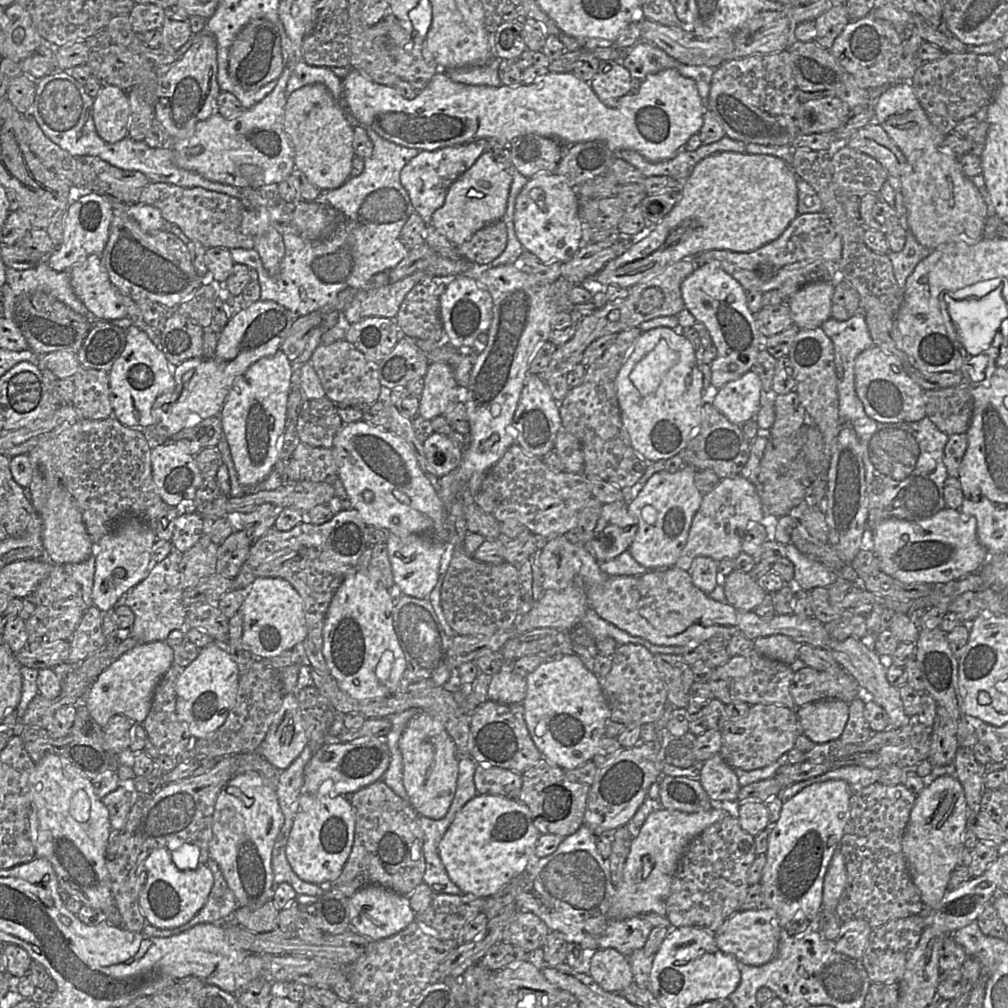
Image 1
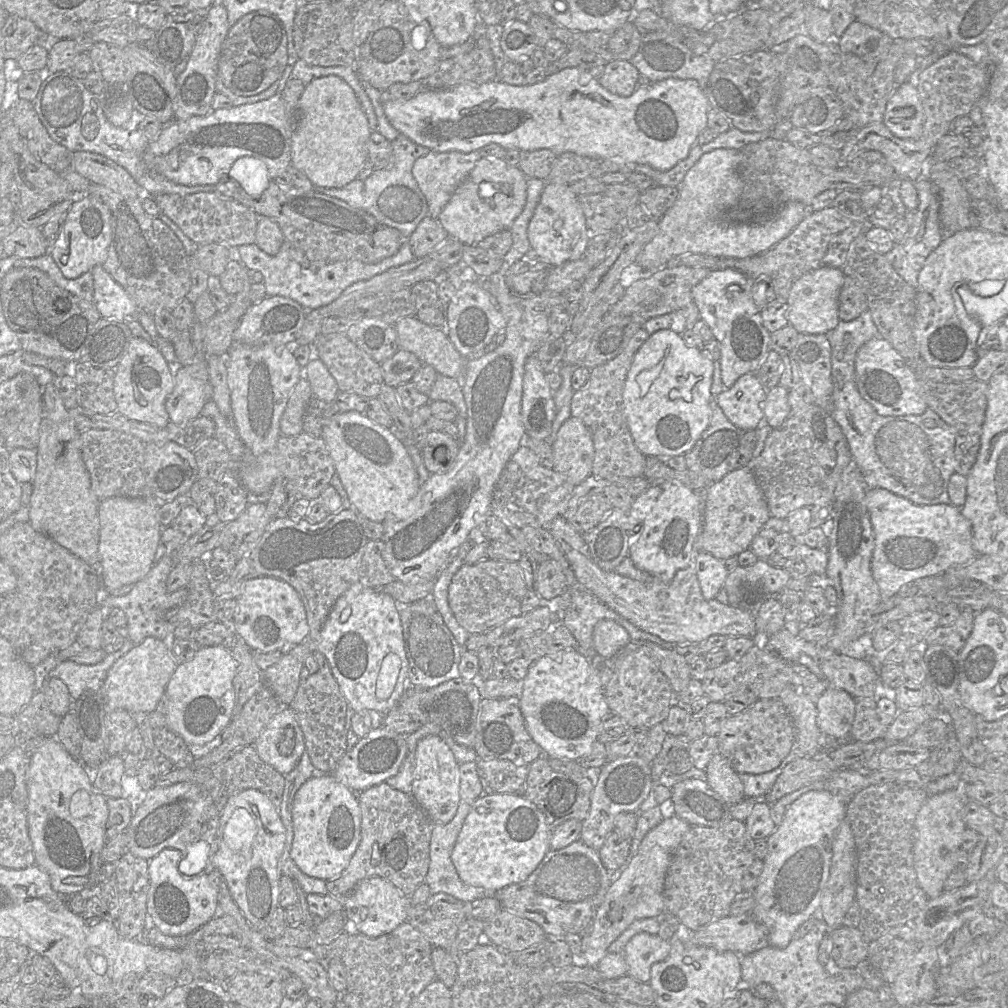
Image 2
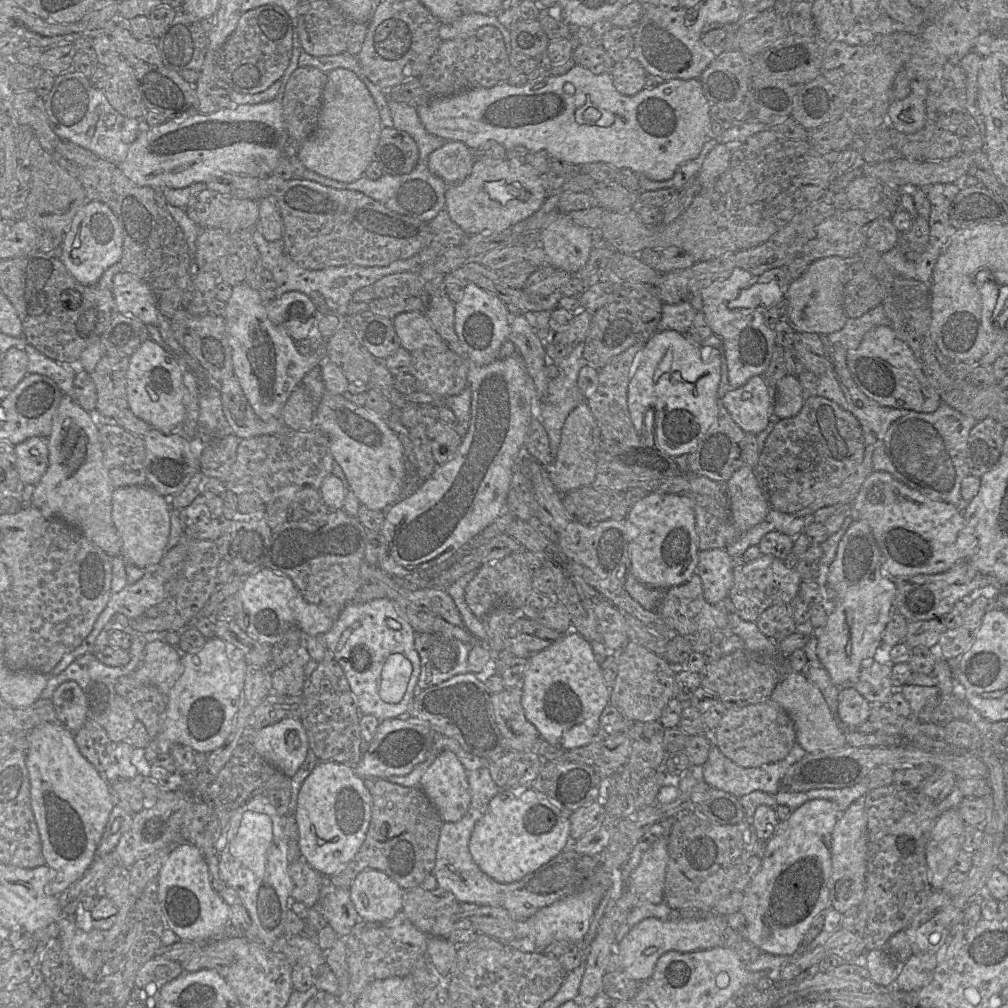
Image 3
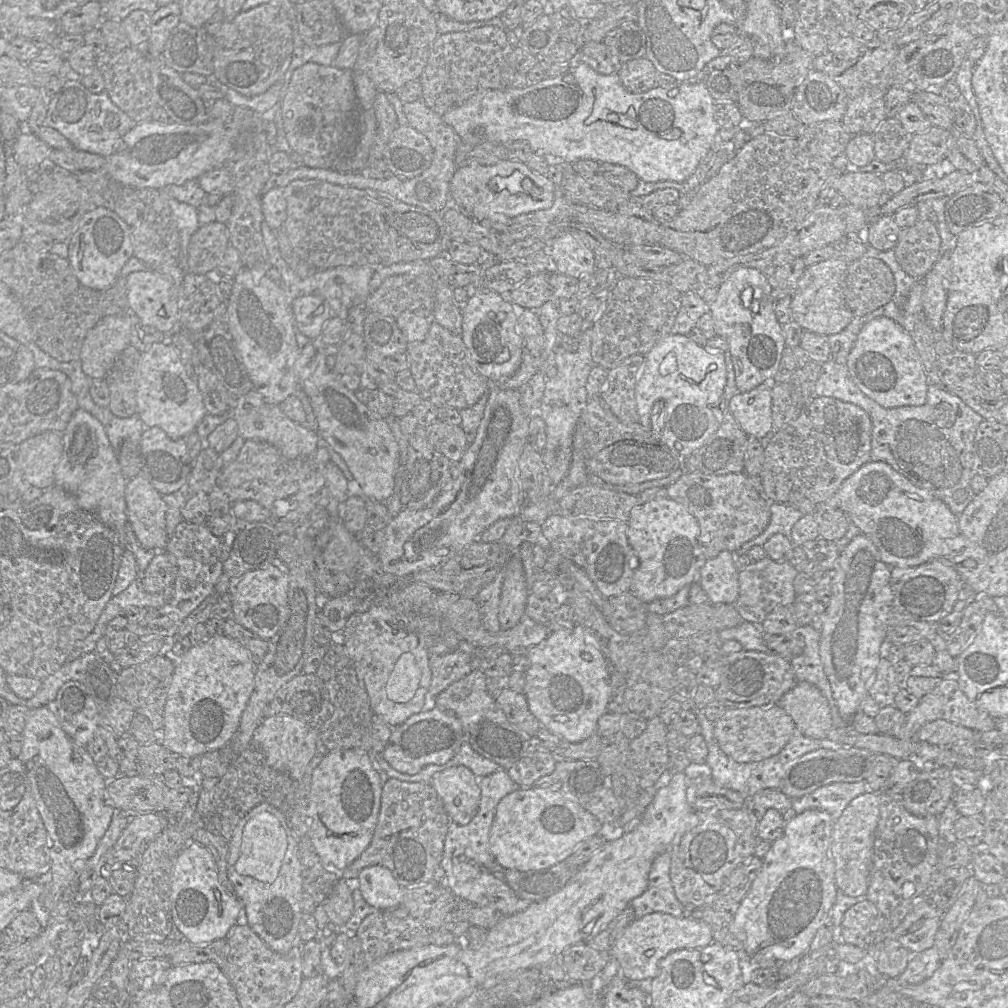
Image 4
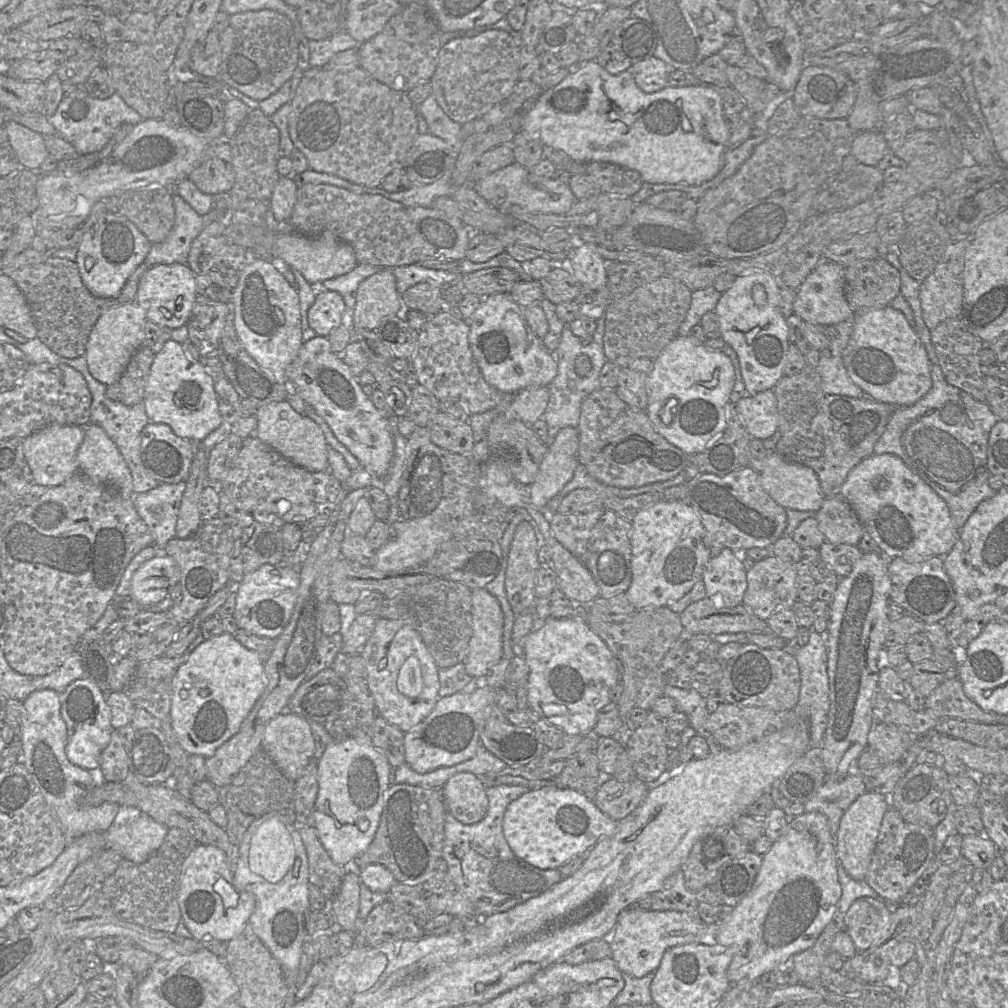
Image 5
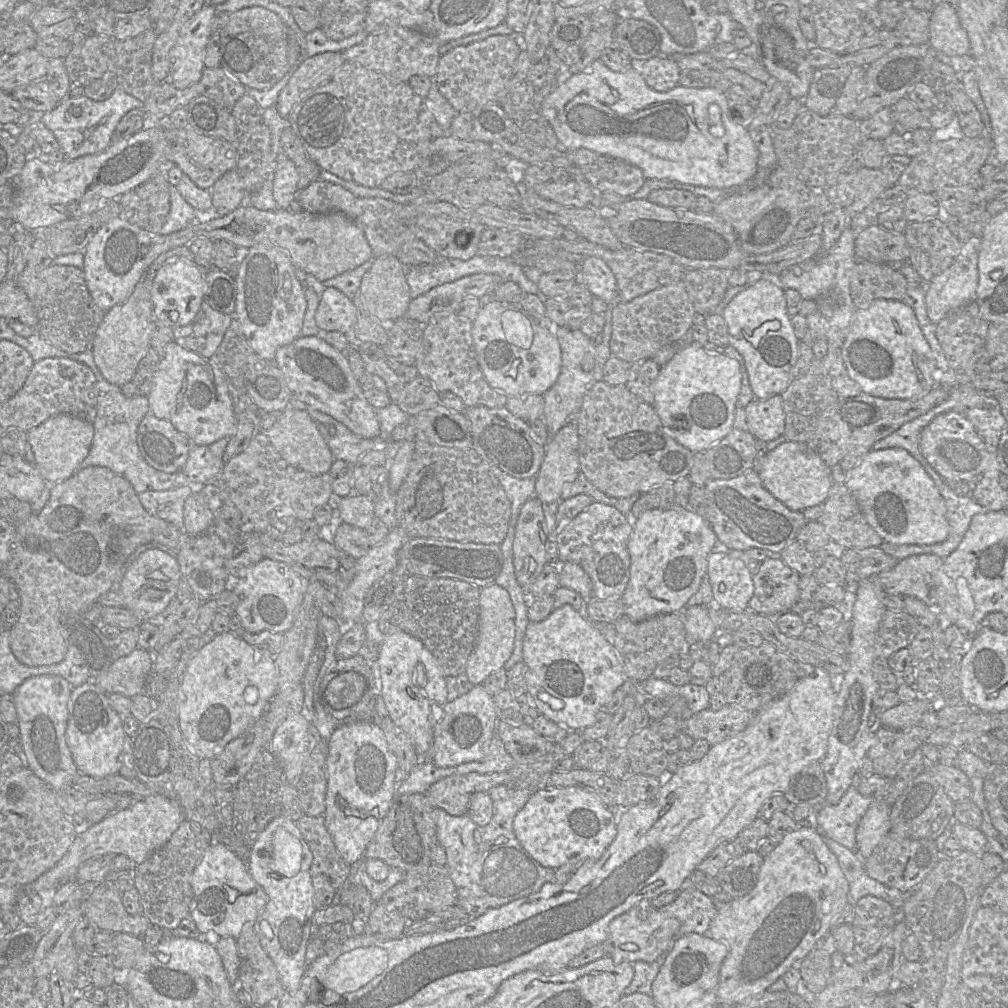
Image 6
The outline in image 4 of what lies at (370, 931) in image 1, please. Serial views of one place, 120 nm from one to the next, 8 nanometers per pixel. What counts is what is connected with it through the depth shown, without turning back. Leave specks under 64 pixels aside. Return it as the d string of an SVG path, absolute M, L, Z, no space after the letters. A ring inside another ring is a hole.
M381 865L363 868L353 887L359 888L365 901L377 910L401 905L402 888L391 871Z

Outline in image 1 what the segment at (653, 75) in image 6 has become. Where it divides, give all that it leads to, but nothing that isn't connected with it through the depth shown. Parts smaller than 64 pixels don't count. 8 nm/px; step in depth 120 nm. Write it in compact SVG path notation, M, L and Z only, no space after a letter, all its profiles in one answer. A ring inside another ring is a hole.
M604 60L589 83L601 102L613 108L621 97L630 93L631 80L629 70L620 61Z

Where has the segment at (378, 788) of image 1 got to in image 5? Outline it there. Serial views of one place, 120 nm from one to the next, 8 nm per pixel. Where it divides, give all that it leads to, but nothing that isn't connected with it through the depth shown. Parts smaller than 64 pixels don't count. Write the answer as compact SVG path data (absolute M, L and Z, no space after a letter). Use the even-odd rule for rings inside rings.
M409 784L390 785L384 793L384 806L374 839L365 852L353 860L353 865L361 869L368 864L381 864L391 872L397 883L421 884L435 870L437 860L442 857L446 812L440 790Z

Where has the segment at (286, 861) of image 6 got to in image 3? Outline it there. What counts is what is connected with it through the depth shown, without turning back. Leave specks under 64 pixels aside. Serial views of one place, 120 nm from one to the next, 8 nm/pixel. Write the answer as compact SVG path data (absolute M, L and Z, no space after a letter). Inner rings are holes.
M247 810L241 819L235 838L230 842L230 854L243 866L263 877L266 853L272 840L272 823L268 815Z

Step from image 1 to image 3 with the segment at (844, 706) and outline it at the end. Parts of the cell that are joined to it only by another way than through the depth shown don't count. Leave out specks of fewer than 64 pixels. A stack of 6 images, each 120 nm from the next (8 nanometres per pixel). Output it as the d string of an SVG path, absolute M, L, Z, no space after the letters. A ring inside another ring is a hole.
M853 687L840 688L837 718L844 729L868 721L872 705Z

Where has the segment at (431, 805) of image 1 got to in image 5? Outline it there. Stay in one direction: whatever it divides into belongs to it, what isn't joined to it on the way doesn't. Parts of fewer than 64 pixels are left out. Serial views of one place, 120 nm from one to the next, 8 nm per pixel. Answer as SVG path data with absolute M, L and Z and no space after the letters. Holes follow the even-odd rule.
M469 772L450 777L441 788L441 795L448 813L465 825L481 821L488 809L486 787Z

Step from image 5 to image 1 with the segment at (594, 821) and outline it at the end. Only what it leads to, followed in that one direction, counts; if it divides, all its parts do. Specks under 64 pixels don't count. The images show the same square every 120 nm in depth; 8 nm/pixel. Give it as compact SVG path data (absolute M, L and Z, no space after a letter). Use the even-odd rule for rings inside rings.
M478 794L456 813L438 845L438 853L462 894L487 898L529 869L540 835L525 804L503 796Z

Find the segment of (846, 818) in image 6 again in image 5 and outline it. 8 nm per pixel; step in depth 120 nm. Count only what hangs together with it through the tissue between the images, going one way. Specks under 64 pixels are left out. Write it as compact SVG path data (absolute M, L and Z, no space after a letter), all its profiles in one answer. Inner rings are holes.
M848 774L843 779L828 779L827 775L816 795L805 804L805 812L825 815L830 833L835 837L844 813L865 792L865 779L861 775Z

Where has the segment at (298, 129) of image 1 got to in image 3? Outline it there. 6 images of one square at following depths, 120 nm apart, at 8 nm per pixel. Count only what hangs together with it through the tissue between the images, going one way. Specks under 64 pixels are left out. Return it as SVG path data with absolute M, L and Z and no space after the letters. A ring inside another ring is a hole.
M334 69L327 73L316 127L298 146L296 155L306 169L351 183L362 177L374 160L382 129L379 110L365 83L348 69Z

